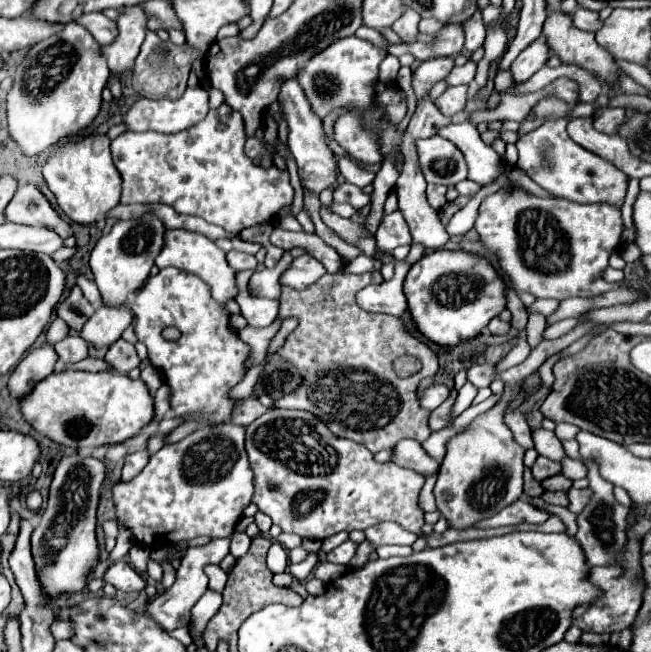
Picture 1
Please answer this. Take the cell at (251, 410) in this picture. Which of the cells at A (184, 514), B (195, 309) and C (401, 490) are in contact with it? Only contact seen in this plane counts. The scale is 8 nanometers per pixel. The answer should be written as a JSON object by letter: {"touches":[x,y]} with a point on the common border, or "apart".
{"A":{"touches":[237,425]},"B":{"touches":[233,409]},"C":{"touches":[257,417]}}

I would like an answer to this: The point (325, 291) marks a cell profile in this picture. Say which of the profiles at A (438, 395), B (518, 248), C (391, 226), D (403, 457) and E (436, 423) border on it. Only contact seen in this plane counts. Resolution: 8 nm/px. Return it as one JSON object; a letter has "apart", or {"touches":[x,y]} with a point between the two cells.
{"A":{"touches":[422,406]},"B":"apart","C":"apart","D":{"touches":[405,439]},"E":{"touches":[427,422]}}

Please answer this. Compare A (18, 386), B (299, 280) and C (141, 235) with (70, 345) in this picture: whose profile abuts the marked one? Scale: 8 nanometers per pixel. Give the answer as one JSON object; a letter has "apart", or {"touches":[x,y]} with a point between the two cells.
{"A":{"touches":[57,354]},"B":"apart","C":"apart"}

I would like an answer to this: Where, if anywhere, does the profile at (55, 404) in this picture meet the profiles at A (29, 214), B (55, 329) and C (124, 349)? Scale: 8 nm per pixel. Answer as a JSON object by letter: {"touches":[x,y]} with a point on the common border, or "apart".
{"A":"apart","B":"apart","C":{"touches":[120,372]}}

